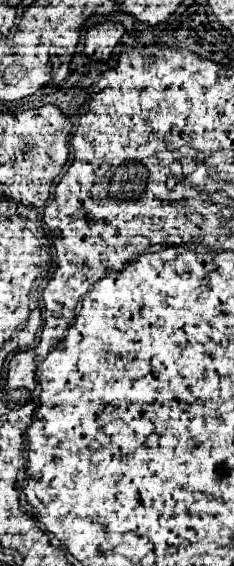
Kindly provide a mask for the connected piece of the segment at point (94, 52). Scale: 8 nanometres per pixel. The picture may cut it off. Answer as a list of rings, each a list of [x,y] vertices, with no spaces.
[[[105,22],[89,28],[85,36],[85,56],[97,62],[107,62],[113,56],[113,48],[121,42],[123,34],[125,28],[113,22]]]

